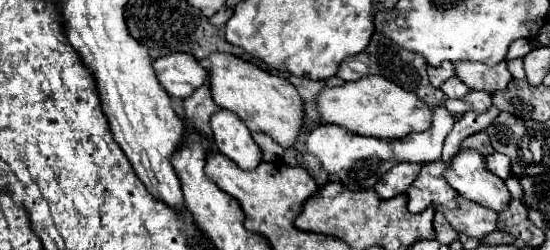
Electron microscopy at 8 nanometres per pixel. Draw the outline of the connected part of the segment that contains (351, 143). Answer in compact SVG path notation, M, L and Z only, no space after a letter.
M445 106L433 108L433 118L431 118L431 128L419 134L405 136L403 140L381 140L381 138L369 138L369 136L357 136L349 134L341 126L319 126L315 128L307 142L305 148L311 156L315 156L323 168L329 172L329 176L337 178L345 188L349 190L363 190L363 188L373 188L377 180L395 164L399 162L433 162L441 160L441 148L445 136L451 132L455 124L455 118Z

